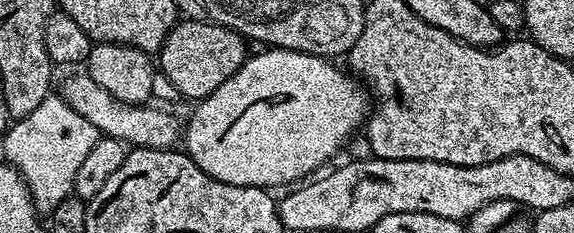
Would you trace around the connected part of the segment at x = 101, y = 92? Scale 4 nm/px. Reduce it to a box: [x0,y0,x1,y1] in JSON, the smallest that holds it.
[57,70,175,149]

